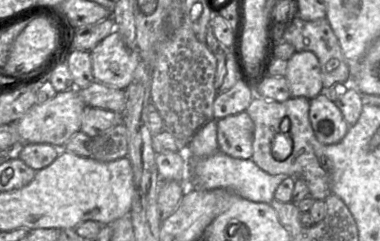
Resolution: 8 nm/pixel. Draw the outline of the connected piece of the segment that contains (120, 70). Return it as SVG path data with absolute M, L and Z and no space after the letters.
M118 31L104 38L90 54L95 81L121 90L132 82L139 53L125 45Z

